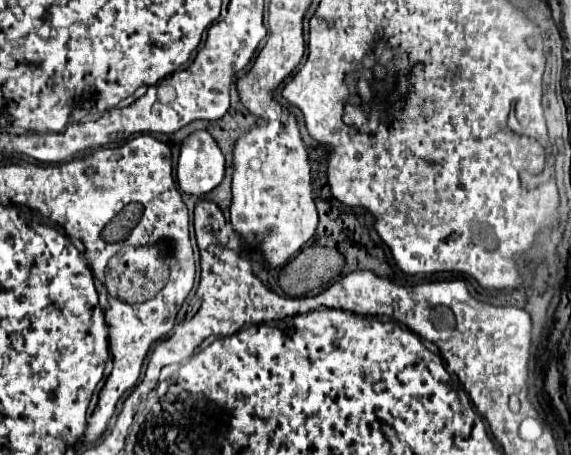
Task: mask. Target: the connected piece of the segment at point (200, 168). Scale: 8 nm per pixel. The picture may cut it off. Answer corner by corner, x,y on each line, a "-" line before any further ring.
207,130
189,134
181,142
177,162
177,184
183,192
203,196
221,184
225,158

